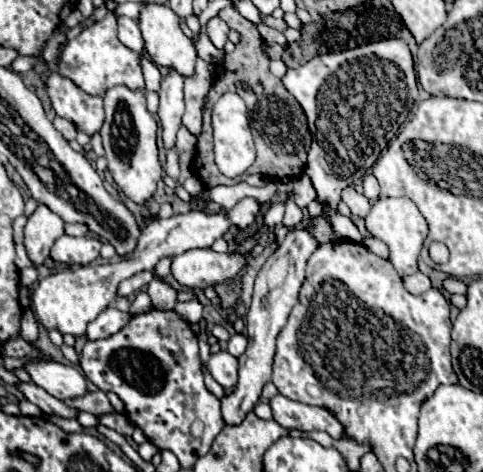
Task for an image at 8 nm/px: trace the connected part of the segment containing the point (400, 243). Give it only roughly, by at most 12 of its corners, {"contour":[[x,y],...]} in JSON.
{"contour":[[380,198],[368,232],[390,248],[402,278],[416,260],[428,224],[410,198]]}

